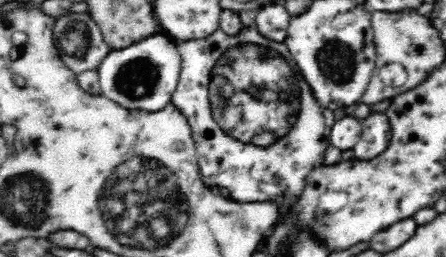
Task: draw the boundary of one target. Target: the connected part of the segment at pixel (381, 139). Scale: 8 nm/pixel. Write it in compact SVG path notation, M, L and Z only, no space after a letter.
M384 112L371 113L362 122L362 133L353 147L355 161L374 159L390 143L391 129Z

